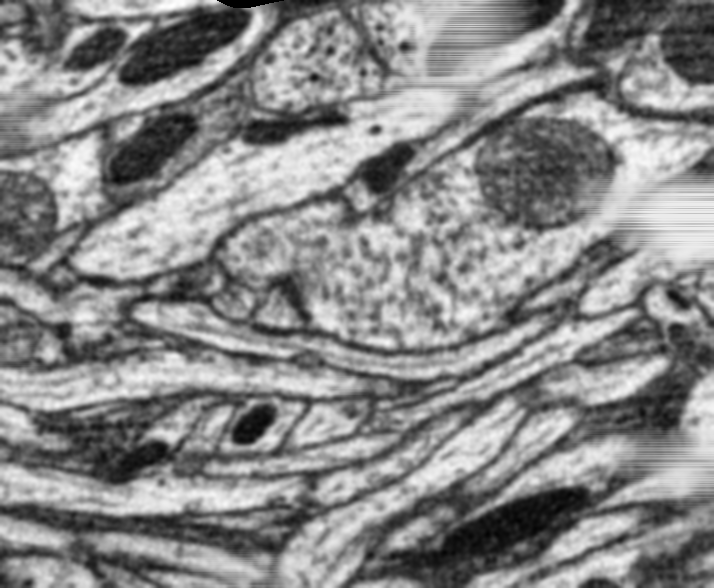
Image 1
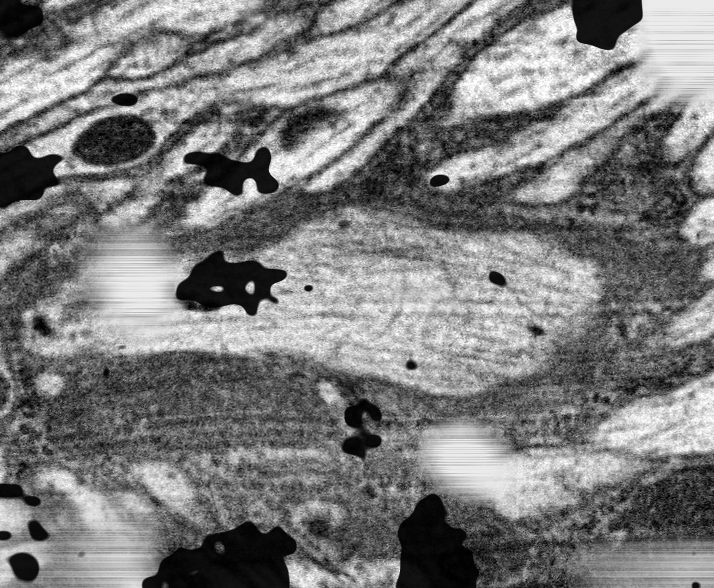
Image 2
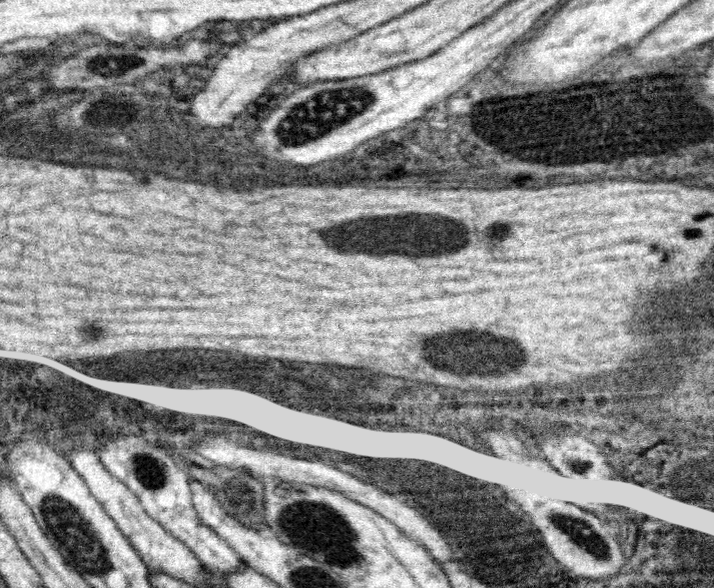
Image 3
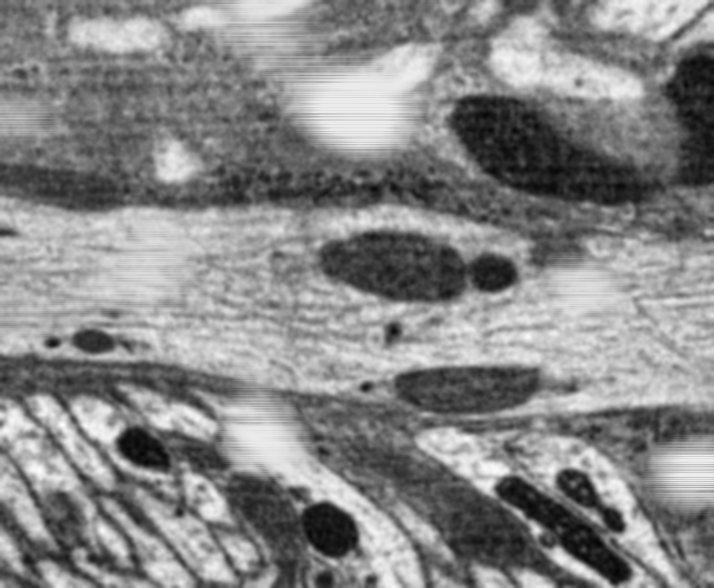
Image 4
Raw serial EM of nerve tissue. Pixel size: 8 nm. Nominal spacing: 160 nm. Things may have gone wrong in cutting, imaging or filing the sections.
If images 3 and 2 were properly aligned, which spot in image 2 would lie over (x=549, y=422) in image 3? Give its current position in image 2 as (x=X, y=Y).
(x=540, y=439)

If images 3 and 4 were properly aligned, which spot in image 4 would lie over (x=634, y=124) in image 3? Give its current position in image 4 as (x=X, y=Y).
(x=631, y=160)

